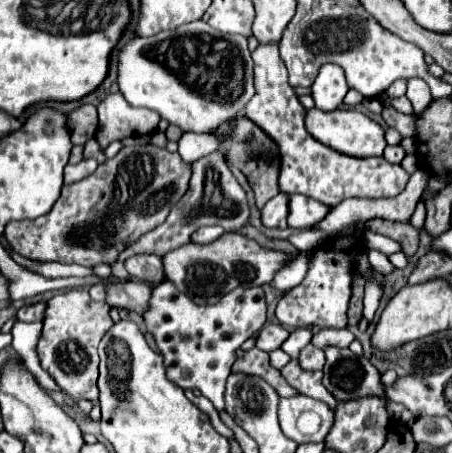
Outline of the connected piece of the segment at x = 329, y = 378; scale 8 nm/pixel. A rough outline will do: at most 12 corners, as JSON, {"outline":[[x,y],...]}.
{"outline":[[326,348],[324,386],[338,402],[384,398],[380,372],[348,348]]}

